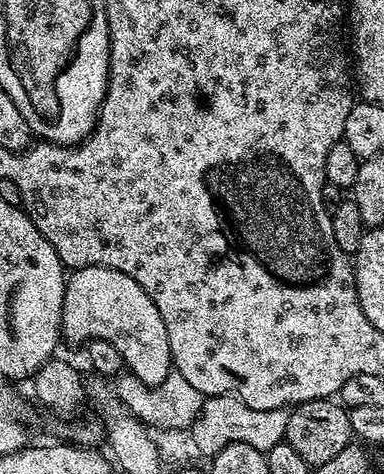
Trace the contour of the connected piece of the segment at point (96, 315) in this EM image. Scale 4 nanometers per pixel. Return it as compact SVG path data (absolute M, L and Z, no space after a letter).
M93 265L75 269L69 274L62 307L62 337L81 343L107 340L123 357L125 368L149 386L158 385L172 371L168 331L164 331L164 319L160 319L156 303L152 303L152 299L146 294L144 287L136 283L136 279L132 279L127 273L112 271L108 267Z

